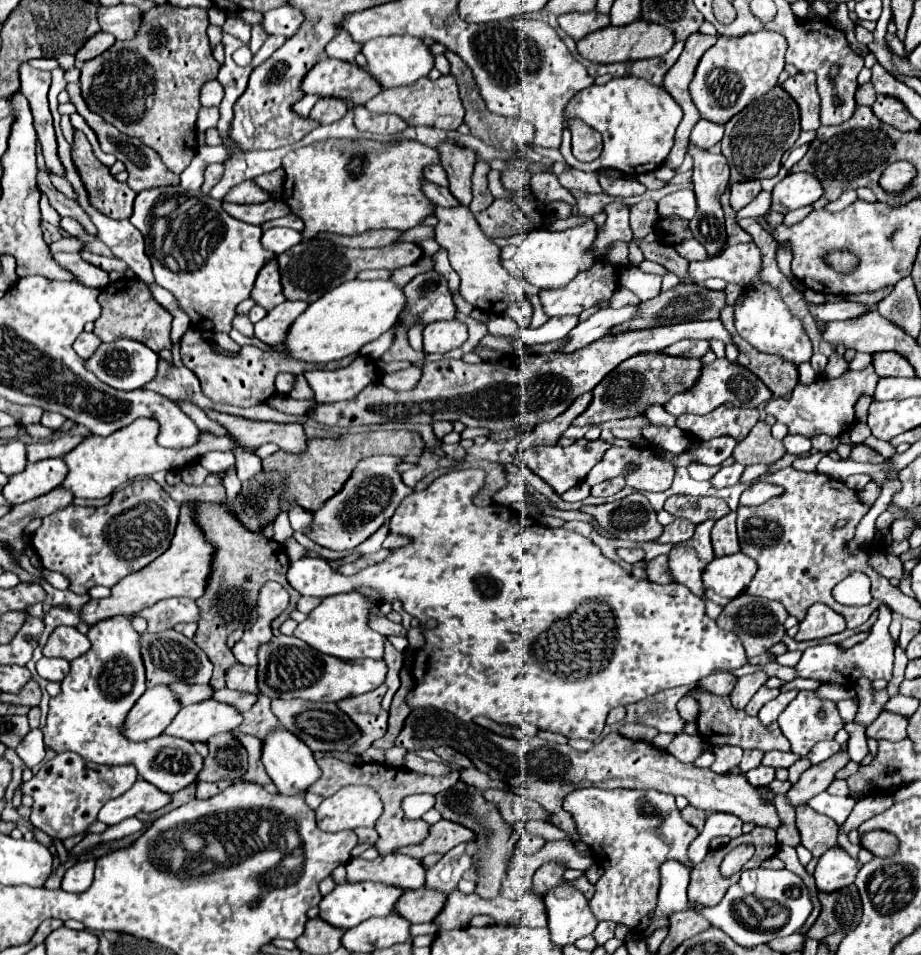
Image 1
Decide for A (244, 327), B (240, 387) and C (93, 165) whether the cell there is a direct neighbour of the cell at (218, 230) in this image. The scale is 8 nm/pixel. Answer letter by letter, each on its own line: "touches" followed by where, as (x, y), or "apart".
A: touches (232, 320)
B: touches (196, 327)
C: touches (132, 206)

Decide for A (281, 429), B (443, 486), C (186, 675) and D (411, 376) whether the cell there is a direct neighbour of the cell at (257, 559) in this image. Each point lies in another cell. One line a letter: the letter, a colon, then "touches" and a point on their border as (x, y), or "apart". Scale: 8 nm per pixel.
A: apart
B: touches (291, 585)
C: touches (207, 656)
D: apart

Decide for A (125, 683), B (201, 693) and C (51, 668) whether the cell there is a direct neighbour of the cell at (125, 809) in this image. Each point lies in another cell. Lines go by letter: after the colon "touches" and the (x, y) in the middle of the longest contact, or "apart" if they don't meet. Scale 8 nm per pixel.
A: touches (155, 786)
B: apart
C: apart

